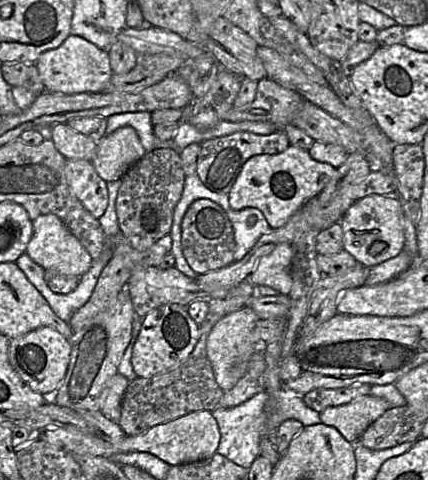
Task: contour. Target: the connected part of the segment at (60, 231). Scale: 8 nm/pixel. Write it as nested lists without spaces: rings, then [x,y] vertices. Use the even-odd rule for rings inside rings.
[[[53,214],[40,215],[32,220],[33,235],[25,254],[44,269],[54,270],[65,275],[83,276],[90,268],[92,258],[80,241],[66,225]]]

